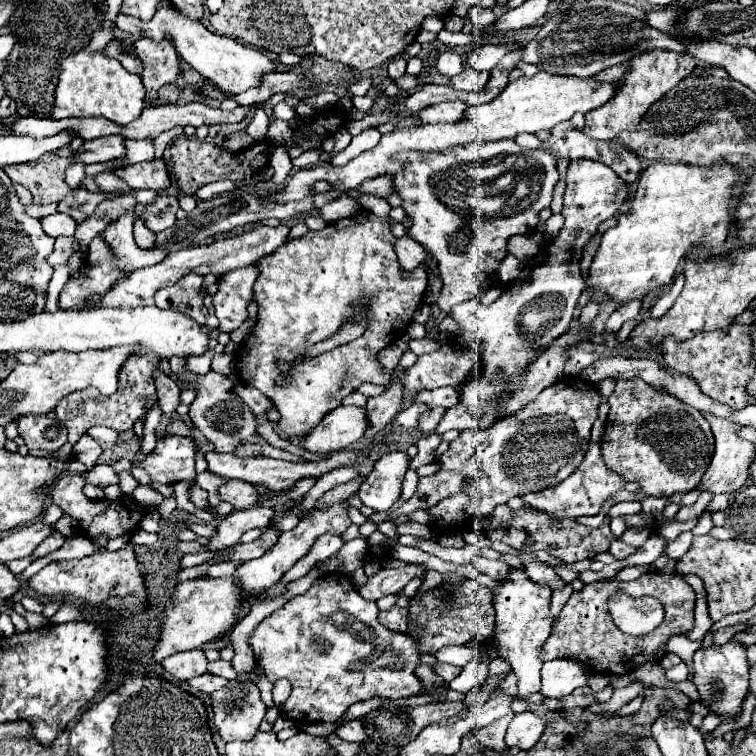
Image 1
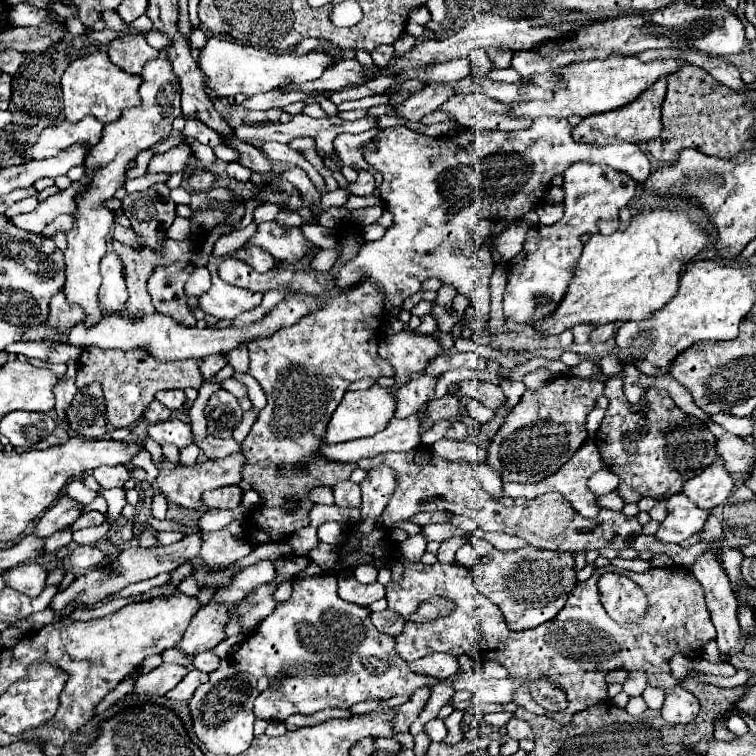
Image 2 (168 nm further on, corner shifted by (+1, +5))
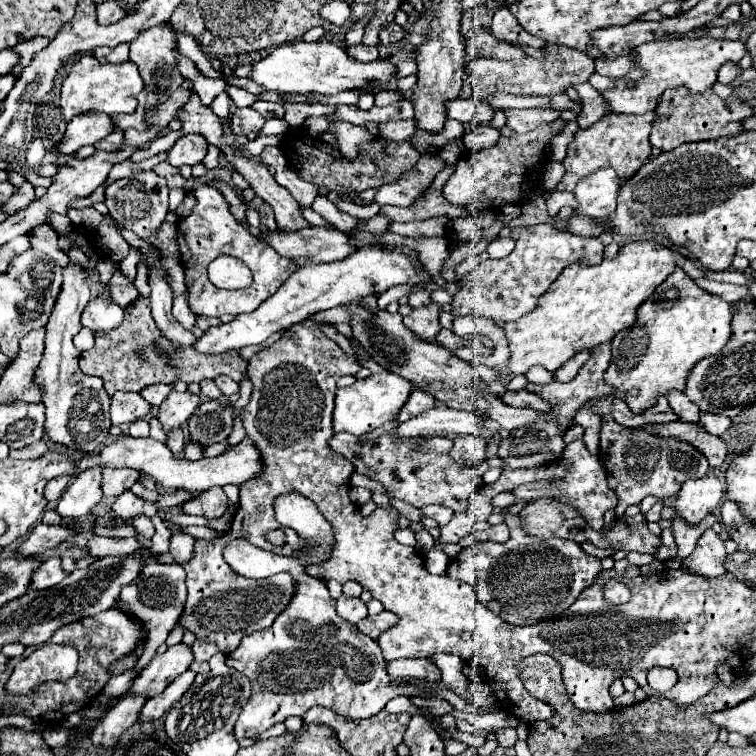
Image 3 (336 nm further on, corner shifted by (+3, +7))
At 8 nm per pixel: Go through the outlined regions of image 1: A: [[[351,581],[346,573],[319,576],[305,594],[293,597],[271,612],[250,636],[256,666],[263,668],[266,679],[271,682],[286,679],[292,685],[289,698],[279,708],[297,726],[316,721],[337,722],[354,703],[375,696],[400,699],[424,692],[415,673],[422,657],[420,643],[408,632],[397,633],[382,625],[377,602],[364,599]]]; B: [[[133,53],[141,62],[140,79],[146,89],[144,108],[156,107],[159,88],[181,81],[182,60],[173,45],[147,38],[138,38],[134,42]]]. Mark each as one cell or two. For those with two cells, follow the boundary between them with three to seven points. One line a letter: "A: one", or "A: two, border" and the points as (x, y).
A: one
B: one

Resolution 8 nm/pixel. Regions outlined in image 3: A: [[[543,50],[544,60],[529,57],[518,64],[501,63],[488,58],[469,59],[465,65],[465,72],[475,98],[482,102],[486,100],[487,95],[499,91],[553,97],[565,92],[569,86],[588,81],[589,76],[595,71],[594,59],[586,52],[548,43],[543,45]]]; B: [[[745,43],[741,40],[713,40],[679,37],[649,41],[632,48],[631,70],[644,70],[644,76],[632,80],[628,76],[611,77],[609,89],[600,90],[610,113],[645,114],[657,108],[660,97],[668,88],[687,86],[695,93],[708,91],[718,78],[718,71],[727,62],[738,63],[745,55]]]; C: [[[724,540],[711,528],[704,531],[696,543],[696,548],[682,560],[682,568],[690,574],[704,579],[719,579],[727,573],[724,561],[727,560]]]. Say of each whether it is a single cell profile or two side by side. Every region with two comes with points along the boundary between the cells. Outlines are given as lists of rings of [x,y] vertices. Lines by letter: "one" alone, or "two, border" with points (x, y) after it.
A: one
B: one
C: one

